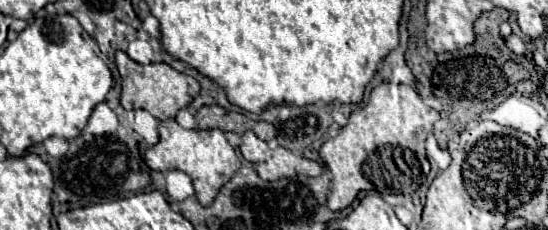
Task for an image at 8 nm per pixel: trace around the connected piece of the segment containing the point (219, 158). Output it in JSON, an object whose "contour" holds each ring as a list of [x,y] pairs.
{"contour":[[[173,118],[159,124],[159,144],[147,148],[145,164],[151,170],[167,172],[167,170],[183,170],[191,176],[197,200],[201,206],[209,206],[219,190],[231,180],[231,176],[239,170],[239,158],[231,144],[227,142],[221,130],[185,130]]]}

